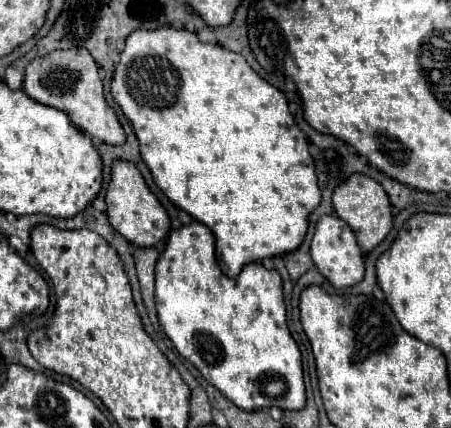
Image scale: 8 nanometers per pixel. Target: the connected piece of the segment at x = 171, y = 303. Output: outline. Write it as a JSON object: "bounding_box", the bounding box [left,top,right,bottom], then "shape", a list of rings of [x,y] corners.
{"bounding_box":[156,221,306,411],"shape":[[[192,221],[170,233],[166,249],[156,263],[156,309],[164,333],[182,357],[186,357],[206,381],[224,393],[236,407],[258,411],[278,407],[300,411],[306,405],[302,379],[302,355],[286,325],[286,305],[280,273],[268,271],[262,263],[250,263],[236,279],[226,277],[214,253],[214,233],[200,221]]]}

